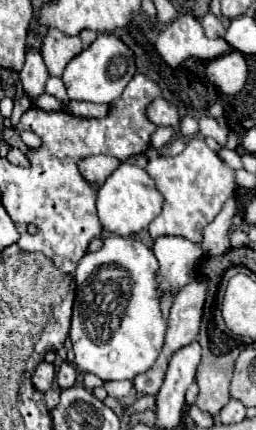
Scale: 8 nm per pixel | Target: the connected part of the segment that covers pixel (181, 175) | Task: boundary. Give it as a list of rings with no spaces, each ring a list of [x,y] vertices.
[[[203,137],[187,141],[187,147],[175,157],[151,159],[145,167],[149,177],[155,181],[157,191],[163,195],[163,211],[151,221],[149,233],[153,239],[163,235],[179,235],[189,241],[201,243],[201,231],[215,219],[223,203],[235,191],[233,169],[227,167],[215,151],[211,151]]]

